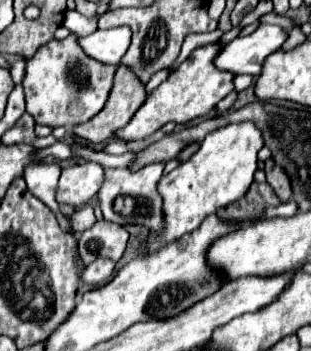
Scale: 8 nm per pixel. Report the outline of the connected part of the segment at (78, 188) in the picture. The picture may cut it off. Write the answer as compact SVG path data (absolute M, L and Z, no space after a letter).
M76 162L74 166L66 166L62 170L56 200L62 204L72 204L76 208L90 202L96 192L106 182L104 166L96 162Z

